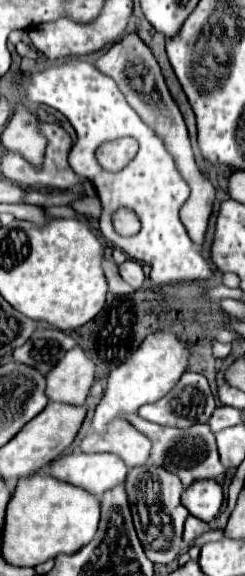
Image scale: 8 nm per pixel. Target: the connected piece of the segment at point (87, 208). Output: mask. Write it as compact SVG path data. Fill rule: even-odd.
M84 197L84 199L80 199L80 201L72 201L70 207L72 207L74 211L78 211L78 213L92 215L92 217L96 217L96 219L98 219L98 215L100 215L100 201L98 201L96 197Z

